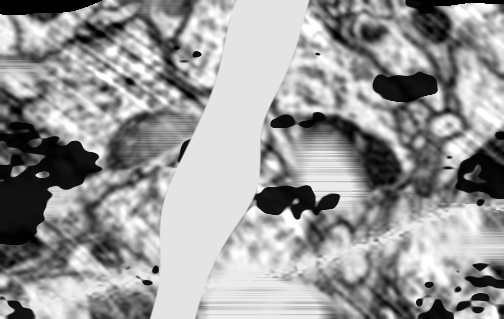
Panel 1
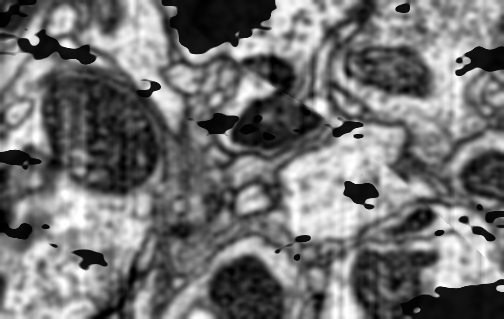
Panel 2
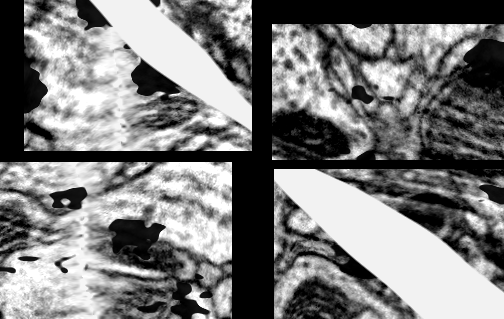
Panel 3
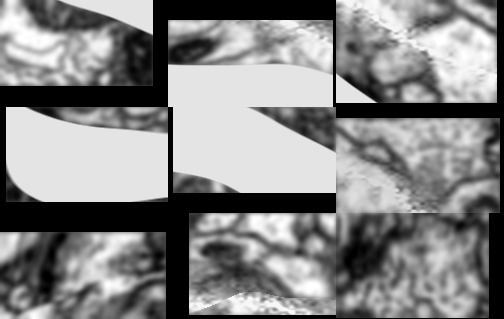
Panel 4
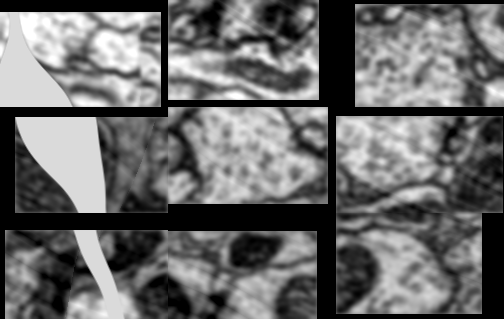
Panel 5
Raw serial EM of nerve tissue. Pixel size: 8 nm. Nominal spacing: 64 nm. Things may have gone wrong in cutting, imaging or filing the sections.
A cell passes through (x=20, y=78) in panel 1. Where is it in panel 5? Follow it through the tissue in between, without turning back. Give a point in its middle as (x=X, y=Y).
(x=496, y=95)

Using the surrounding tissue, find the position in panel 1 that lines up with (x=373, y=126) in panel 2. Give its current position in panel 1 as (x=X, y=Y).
(x=126, y=191)

